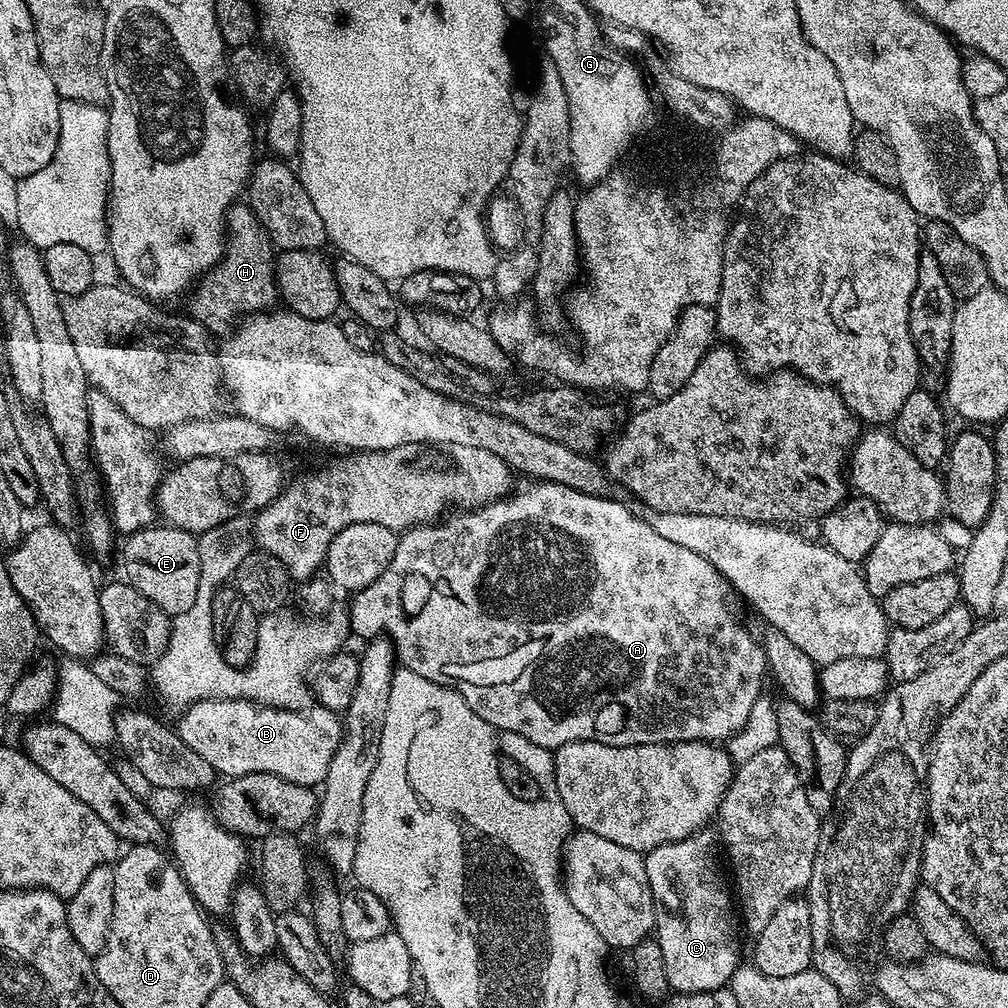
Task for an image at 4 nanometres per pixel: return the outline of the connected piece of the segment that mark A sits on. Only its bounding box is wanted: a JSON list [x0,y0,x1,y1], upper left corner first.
[350,482,769,750]

